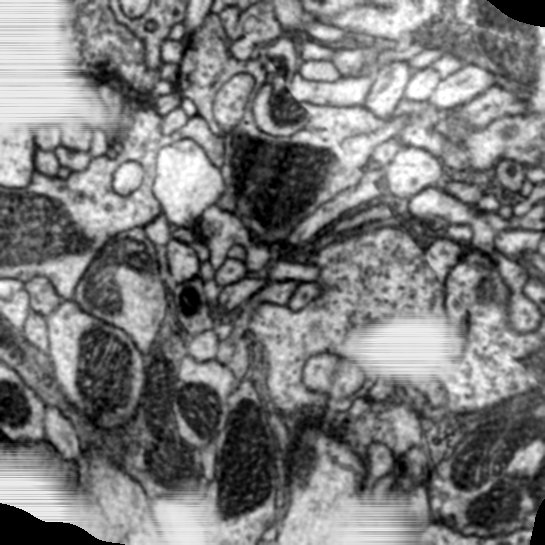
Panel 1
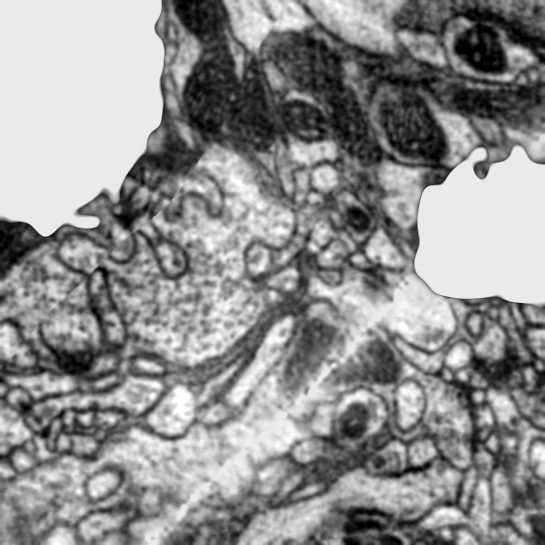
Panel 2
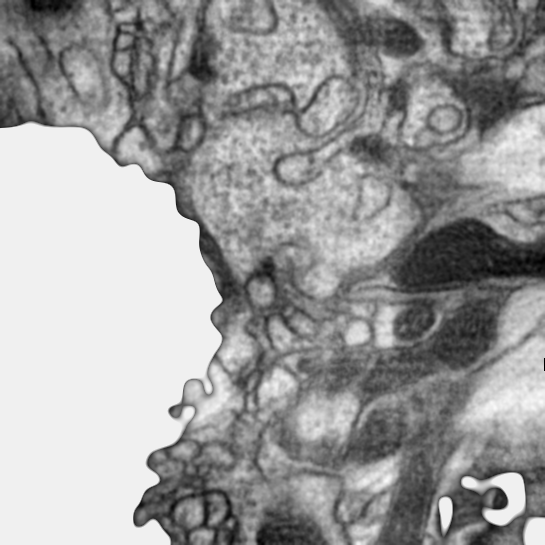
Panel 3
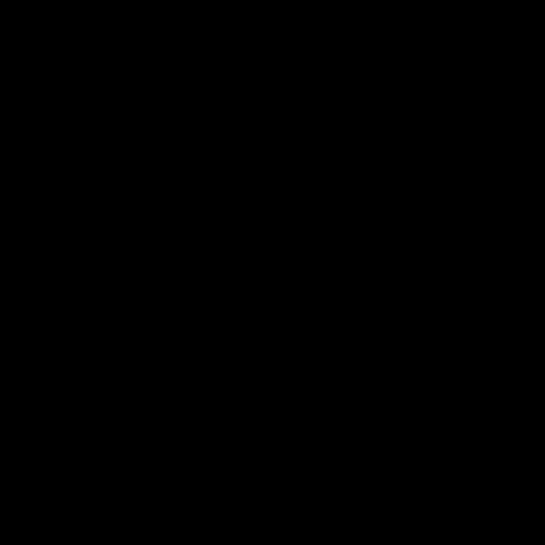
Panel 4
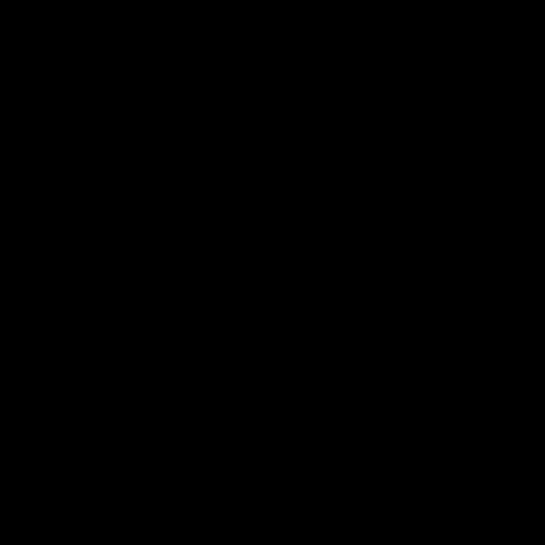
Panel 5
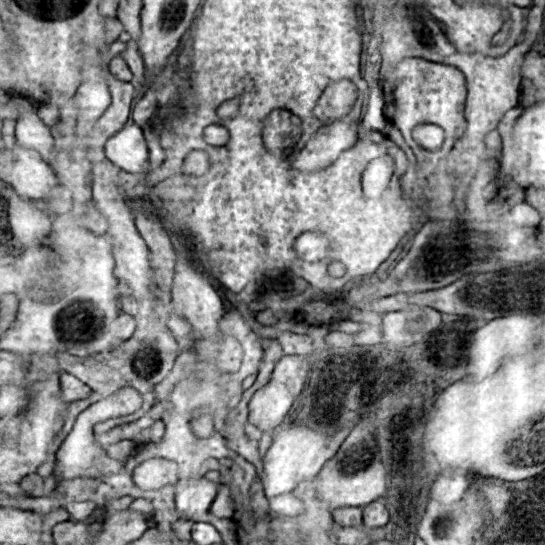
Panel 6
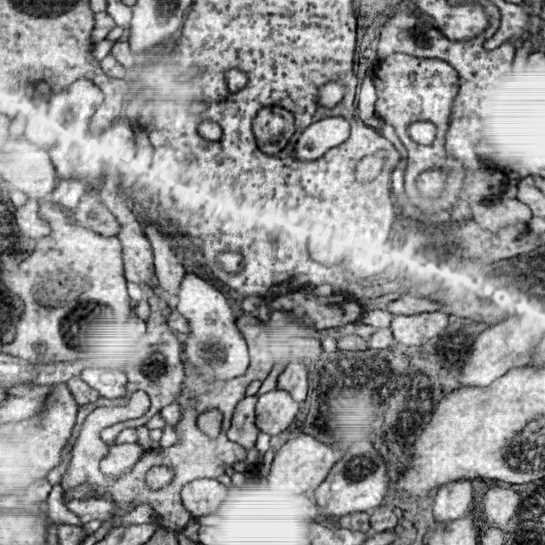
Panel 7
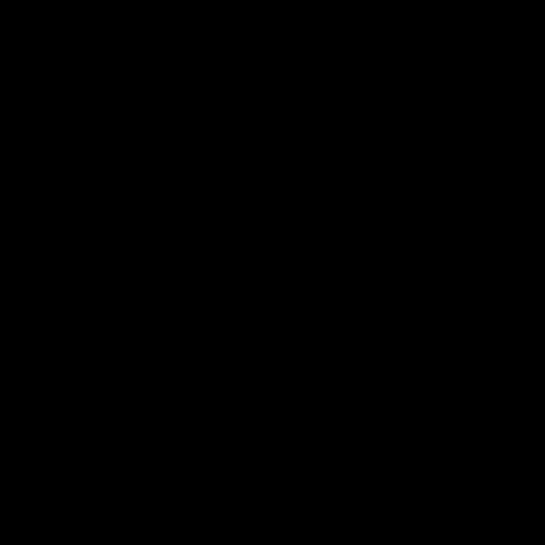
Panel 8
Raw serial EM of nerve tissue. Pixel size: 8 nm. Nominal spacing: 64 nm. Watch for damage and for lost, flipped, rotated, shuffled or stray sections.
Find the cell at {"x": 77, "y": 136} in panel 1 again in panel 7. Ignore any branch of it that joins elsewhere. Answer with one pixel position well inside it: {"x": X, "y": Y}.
{"x": 203, "y": 497}

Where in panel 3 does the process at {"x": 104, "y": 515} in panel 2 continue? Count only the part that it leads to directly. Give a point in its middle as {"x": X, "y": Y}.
{"x": 35, "y": 57}

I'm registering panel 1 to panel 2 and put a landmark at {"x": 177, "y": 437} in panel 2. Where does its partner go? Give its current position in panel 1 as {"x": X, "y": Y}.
{"x": 420, "y": 146}

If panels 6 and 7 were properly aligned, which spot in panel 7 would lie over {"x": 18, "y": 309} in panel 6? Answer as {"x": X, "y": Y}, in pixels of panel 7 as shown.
{"x": 26, "y": 312}

